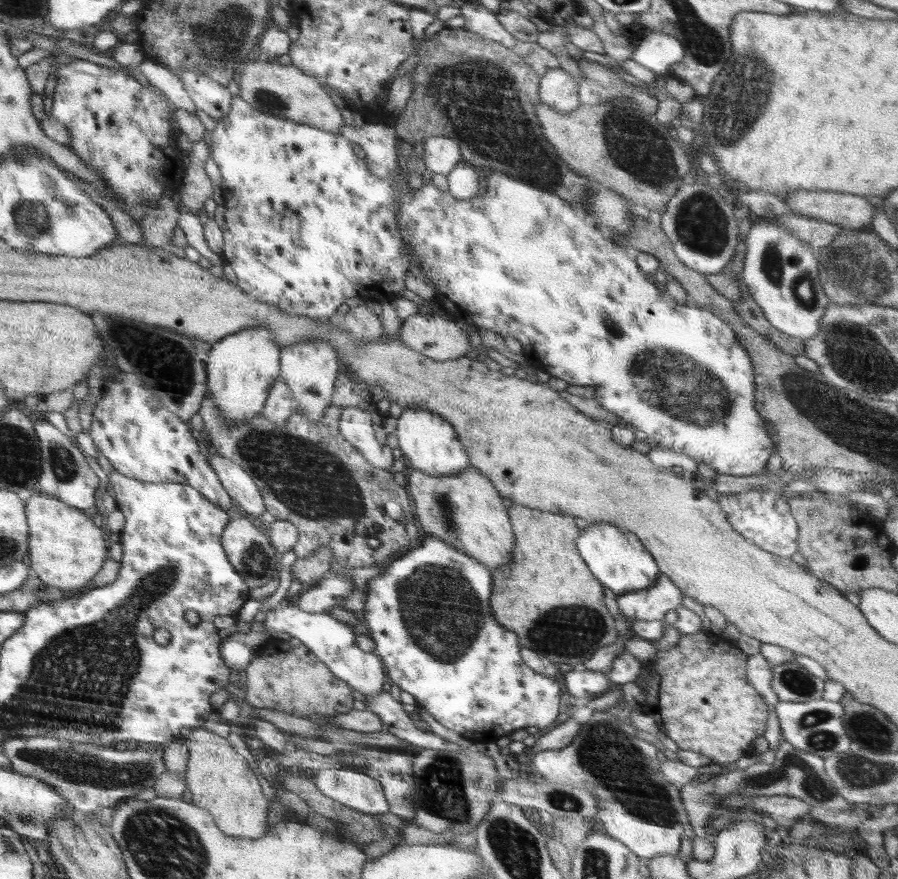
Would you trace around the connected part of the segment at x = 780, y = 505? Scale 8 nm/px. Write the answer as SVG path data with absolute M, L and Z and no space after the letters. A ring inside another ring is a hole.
M754 489L743 493L721 494L717 503L726 513L732 528L762 550L786 558L792 558L798 551L799 526L784 495L774 490Z

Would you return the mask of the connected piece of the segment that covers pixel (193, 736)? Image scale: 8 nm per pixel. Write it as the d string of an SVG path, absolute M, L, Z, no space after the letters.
M204 726L194 727L184 738L189 752L184 777L193 794L193 805L209 810L220 830L231 837L262 838L266 834L268 802L246 758Z

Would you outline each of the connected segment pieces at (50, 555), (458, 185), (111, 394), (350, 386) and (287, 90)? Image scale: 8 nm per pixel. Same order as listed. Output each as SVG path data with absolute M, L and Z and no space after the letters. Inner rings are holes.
M36 493L26 501L26 514L29 515L30 525L30 558L28 565L32 568L33 575L40 578L47 585L62 590L80 590L100 572L106 562L108 550L102 540L102 532L96 524L92 524L90 518L84 516L82 509L68 506L54 495Z
M458 162L447 174L448 191L456 200L470 200L480 194L478 172L468 162Z
M119 374L112 384L104 390L102 400L94 408L92 426L88 435L108 462L114 467L114 471L146 483L178 483L198 489L215 505L224 510L232 508L232 497L226 494L222 488L221 480L214 474L213 468L206 462L206 458L200 454L196 440L192 438L188 426L174 416L172 411L166 410L166 406L160 404L161 399L150 389L144 388L144 383L134 374Z
M342 367L339 375L337 376L336 388L334 389L333 396L332 396L333 401L330 402L330 408L328 410L326 410L326 414L324 414L324 416L322 416L322 420L318 420L318 422L312 422L312 420L308 420L308 418L306 418L306 416L304 416L304 414L300 414L300 412L297 411L297 406L296 406L296 411L294 412L294 414L292 414L292 416L290 416L290 418L288 418L288 420L286 420L286 422L284 422L284 426L278 426L278 424L274 424L274 422L270 422L270 420L266 420L266 418L263 417L262 413L258 413L258 416L256 418L254 418L254 420L252 420L252 422L248 422L248 424L234 424L234 426L228 426L228 424L224 424L224 422L220 422L220 412L218 412L218 409L216 408L216 406L214 406L214 402L212 402L212 399L208 396L208 390L207 390L206 396L201 401L202 404L199 408L198 414L200 414L202 419L204 419L204 429L206 429L208 431L208 438L210 439L210 442L214 445L214 450L216 450L216 453L220 456L223 456L224 458L227 458L228 460L231 460L232 462L235 462L236 464L238 464L238 466L242 467L242 469L253 479L253 482L256 484L256 487L259 489L260 494L262 494L263 503L265 504L265 510L268 510L268 512L270 512L270 514L272 514L272 516L274 516L274 518L276 518L276 520L286 520L288 522L291 522L298 529L299 539L297 540L297 545L295 545L293 547L293 551L296 554L297 558L310 557L310 555L316 553L316 551L318 551L318 549L320 549L320 547L330 547L330 549L332 549L333 562L338 562L338 564L340 564L346 568L360 568L362 566L375 566L375 567L380 568L380 567L383 567L384 565L390 564L393 560L396 560L396 556L400 556L400 554L402 554L402 552L404 552L404 550L408 550L408 546L410 545L411 540L410 540L409 536L406 534L406 524L408 524L408 522L412 522L412 521L415 522L416 519L415 519L415 510L412 505L412 501L410 500L410 496L408 495L407 489L400 489L399 487L397 487L393 482L392 474L390 474L390 472L388 472L388 470L382 469L382 468L375 468L374 466L371 466L370 463L363 457L363 455L356 448L354 448L354 446L352 446L352 444L350 444L350 442L347 442L340 435L339 422L340 422L340 418L342 415L342 410L344 410L345 408L348 408L348 407L358 407L358 408L361 408L362 411L364 411L367 414L370 414L372 416L372 418L374 419L373 426L375 427L376 439L380 443L385 444L385 442L387 440L387 434L386 434L386 432L384 432L383 426L382 426L382 424L383 424L382 420L384 419L383 418L384 416L381 413L376 414L376 412L378 412L377 404L373 401L373 396L371 395L370 389L371 388L370 388L370 386L368 386L368 384L363 383L362 381L355 380L354 376L352 376L352 374L345 367ZM360 522L362 522L362 524L364 524L364 526L366 527L365 536L359 536L358 533L356 533L356 524L360 524ZM368 537L378 539L381 542L381 548L380 547L378 549L371 548L367 544Z
M258 57L241 72L238 83L239 97L266 114L276 114L278 118L290 119L334 134L339 134L341 126L345 124L338 107L323 85L293 65L282 66Z

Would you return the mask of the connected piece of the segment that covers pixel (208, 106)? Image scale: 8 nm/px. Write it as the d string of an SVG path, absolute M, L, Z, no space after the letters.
M182 70L177 76L185 88L189 89L190 98L200 110L218 120L229 111L232 95L222 83L216 82L202 74Z

